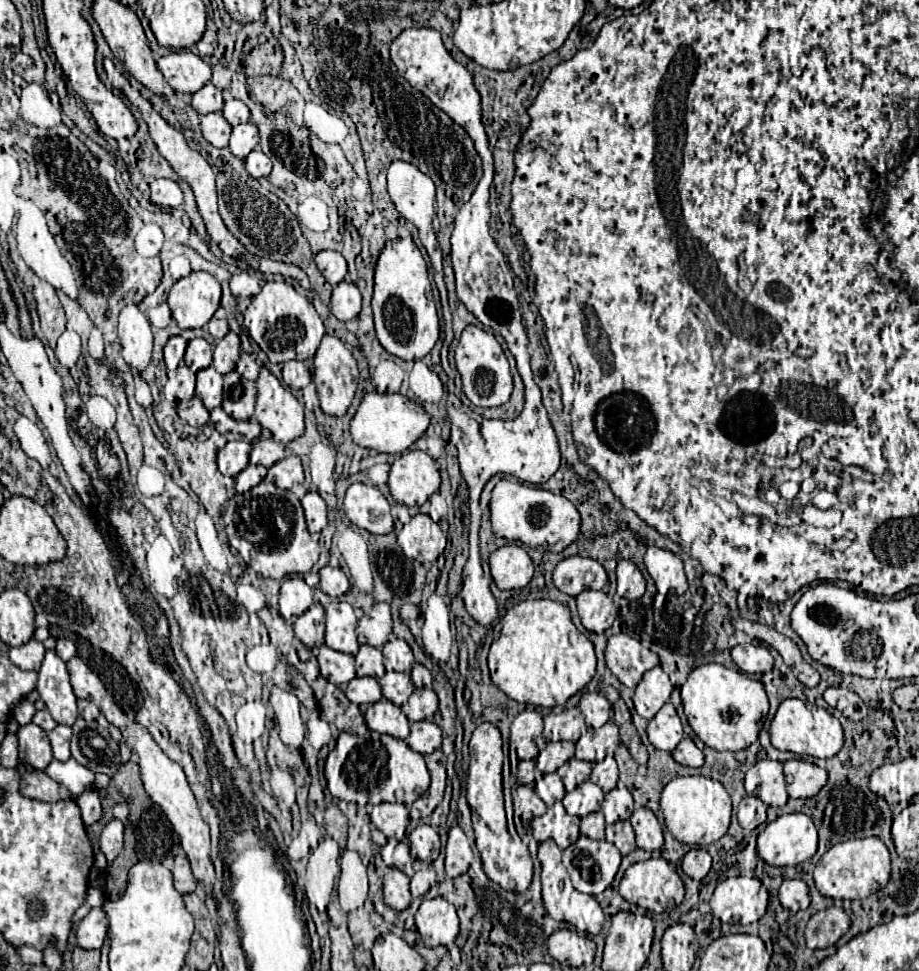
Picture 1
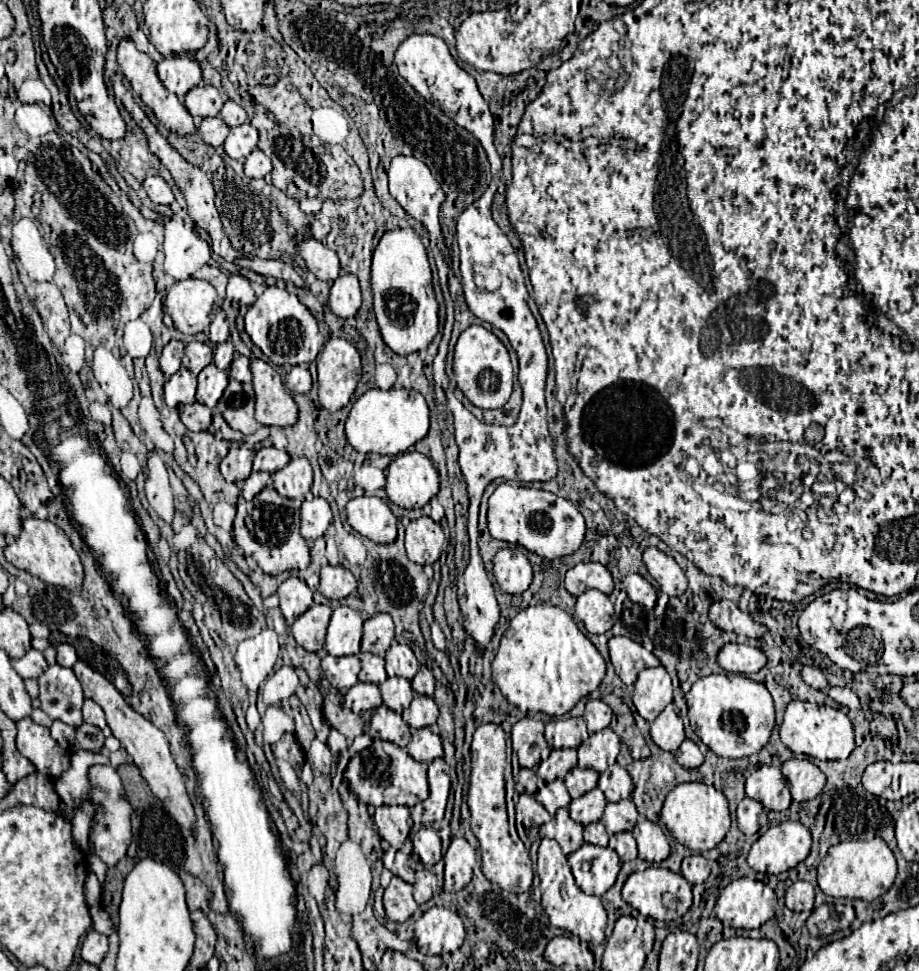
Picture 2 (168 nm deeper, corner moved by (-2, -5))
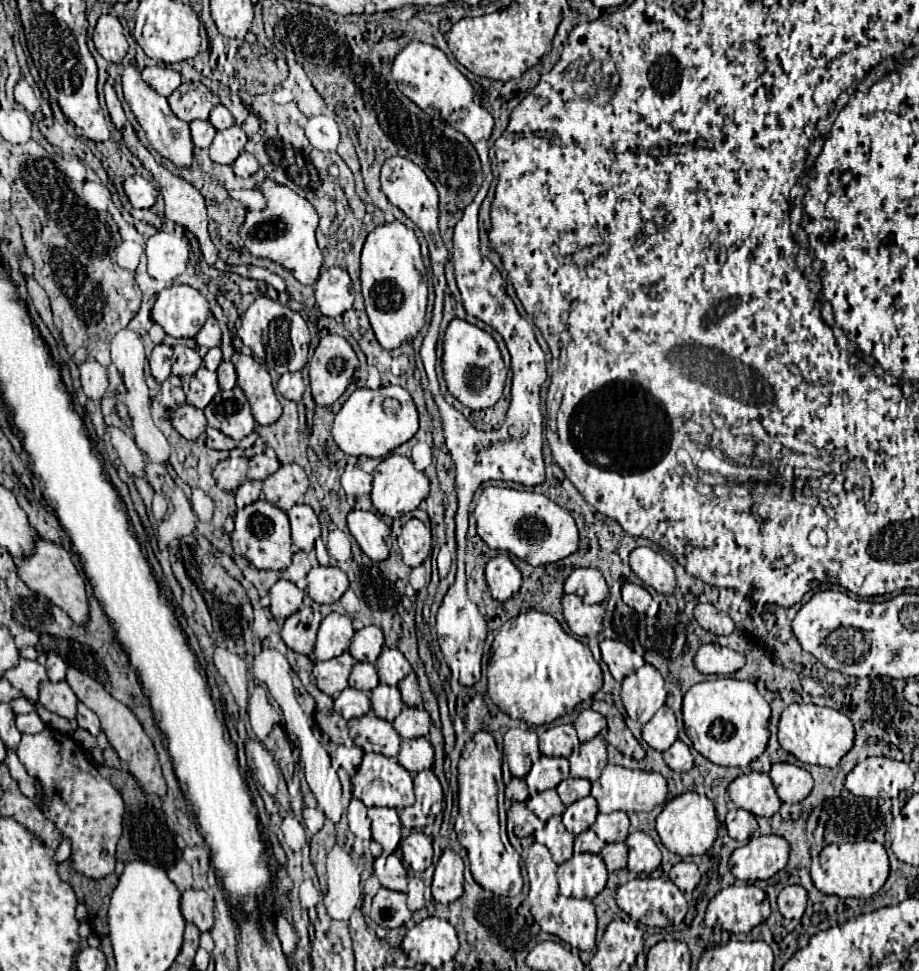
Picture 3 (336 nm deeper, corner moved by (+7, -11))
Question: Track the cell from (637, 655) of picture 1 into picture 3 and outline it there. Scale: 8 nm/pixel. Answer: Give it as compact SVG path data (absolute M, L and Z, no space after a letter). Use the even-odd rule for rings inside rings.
M603 640L599 648L603 654L603 662L617 682L623 682L623 678L627 678L645 664L643 656L638 655L632 646L619 640Z

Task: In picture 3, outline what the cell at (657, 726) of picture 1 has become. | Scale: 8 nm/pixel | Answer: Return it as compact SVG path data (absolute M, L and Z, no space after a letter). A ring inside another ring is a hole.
M669 706L659 708L655 716L643 726L643 740L659 752L665 752L677 740L677 722Z

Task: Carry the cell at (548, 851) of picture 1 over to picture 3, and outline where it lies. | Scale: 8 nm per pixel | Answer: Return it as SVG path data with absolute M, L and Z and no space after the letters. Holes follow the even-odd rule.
M533 844L527 850L525 858L531 890L529 890L529 902L531 902L531 914L535 922L541 926L543 932L559 936L563 942L571 944L571 948L581 950L581 952L593 952L595 950L595 930L597 930L597 918L595 918L595 908L589 900L579 902L575 898L565 898L559 892L557 884L557 864L553 862L547 846L543 844Z

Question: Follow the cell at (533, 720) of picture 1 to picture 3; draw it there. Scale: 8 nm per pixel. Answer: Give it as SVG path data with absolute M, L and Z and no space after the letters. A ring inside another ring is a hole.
M513 728L505 734L503 754L509 762L511 774L517 778L525 778L531 770L533 762L541 756L538 734L527 728Z

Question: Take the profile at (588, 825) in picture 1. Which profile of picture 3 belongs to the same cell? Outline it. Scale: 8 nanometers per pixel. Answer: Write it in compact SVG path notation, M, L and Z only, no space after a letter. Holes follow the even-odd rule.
M585 830L583 834L575 836L573 852L575 854L578 853L599 854L603 846L605 846L605 844L603 844L603 842L601 842L599 838L597 838L597 834L595 834L593 830Z

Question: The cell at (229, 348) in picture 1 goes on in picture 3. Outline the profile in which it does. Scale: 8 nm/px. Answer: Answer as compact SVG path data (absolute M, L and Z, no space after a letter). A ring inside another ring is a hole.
M211 348L207 354L205 354L205 358L203 358L203 362L205 362L205 366L211 370L211 372L215 372L217 368L219 368L219 364L221 364L221 348Z

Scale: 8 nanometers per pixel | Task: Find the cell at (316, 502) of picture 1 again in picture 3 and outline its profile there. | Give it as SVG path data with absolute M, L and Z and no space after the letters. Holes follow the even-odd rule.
M295 504L287 512L291 520L291 540L299 550L313 550L315 538L321 536L321 522L319 516L307 504Z

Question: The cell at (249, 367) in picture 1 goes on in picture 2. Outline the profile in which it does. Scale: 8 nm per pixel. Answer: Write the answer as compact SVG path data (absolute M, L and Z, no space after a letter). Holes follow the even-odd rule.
M236 354L232 364L230 364L230 370L228 370L228 376L238 380L238 382L252 382L252 372L250 372L250 360L246 356L240 356Z

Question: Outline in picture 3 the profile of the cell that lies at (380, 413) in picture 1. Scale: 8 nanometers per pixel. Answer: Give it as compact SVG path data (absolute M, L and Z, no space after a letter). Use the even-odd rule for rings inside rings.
M387 386L387 388L359 388L355 390L343 408L335 416L333 424L333 440L345 454L351 456L369 456L369 458L385 458L397 446L405 444L415 436L419 430L417 408L411 394L401 386Z

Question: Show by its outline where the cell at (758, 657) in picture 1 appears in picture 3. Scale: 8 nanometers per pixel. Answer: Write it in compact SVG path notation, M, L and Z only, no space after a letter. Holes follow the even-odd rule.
M703 644L695 656L695 668L701 674L719 674L719 676L727 676L733 674L737 670L741 670L745 666L745 656L719 646L719 644Z

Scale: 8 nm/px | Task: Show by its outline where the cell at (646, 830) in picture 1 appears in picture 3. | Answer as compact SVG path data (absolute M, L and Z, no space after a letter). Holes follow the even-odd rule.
M631 832L625 844L629 848L629 872L649 874L661 864L661 850L645 832Z

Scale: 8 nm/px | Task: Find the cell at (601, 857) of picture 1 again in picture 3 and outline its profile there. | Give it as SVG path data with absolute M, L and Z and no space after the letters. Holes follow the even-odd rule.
M573 854L571 860L559 866L557 878L559 878L561 894L571 896L571 898L593 900L607 884L607 868L603 866L603 858L599 858L599 854Z

